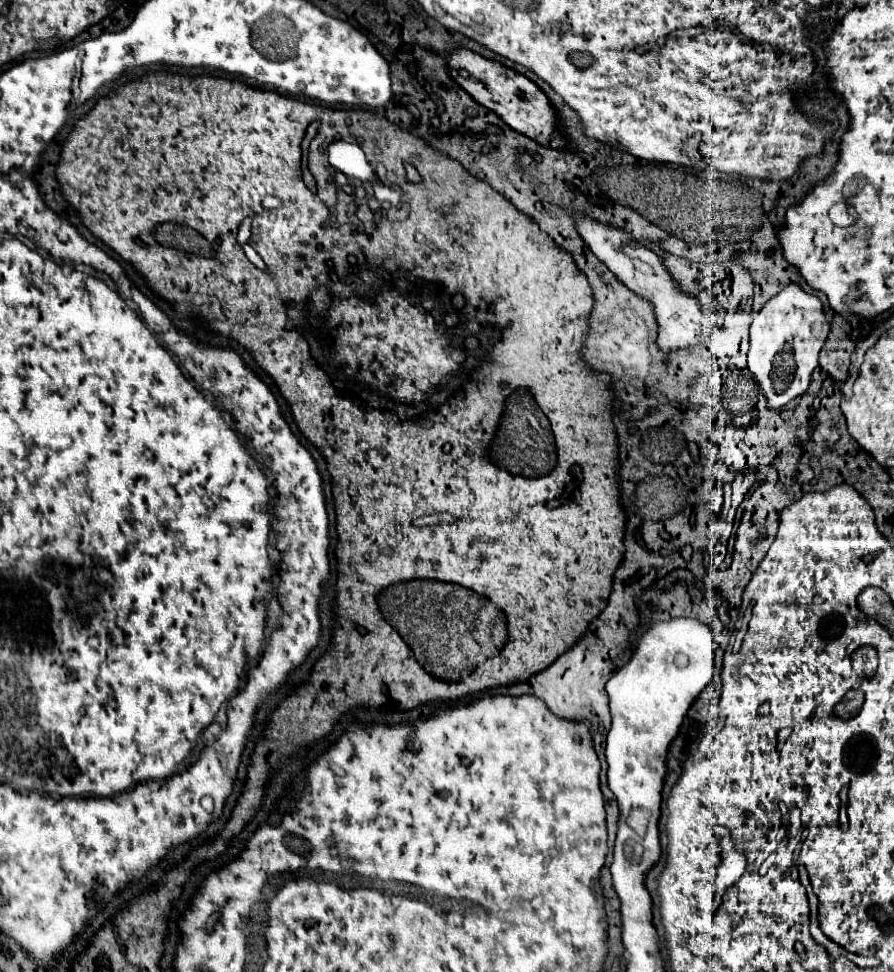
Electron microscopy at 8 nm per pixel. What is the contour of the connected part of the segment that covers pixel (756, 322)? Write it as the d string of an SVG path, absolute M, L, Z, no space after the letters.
M796 283L786 285L756 315L752 315L748 369L768 397L770 409L784 407L808 389L810 375L818 365L818 353L828 333L830 323L824 317L822 301Z

